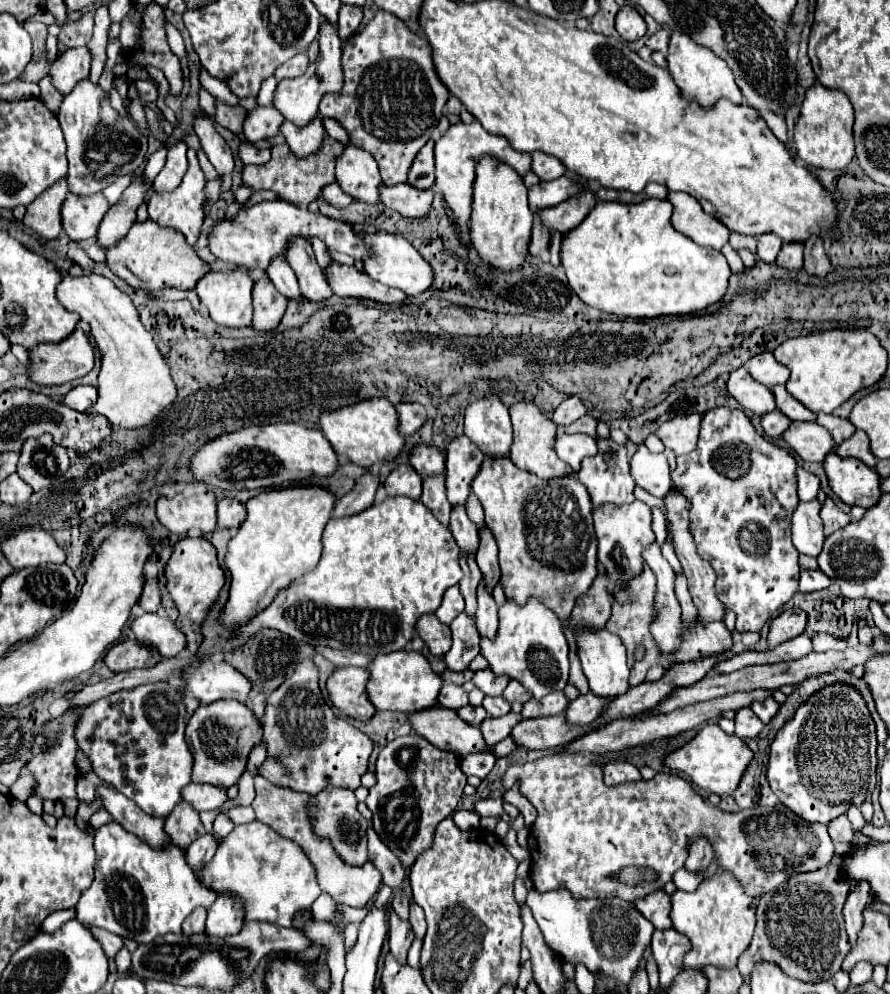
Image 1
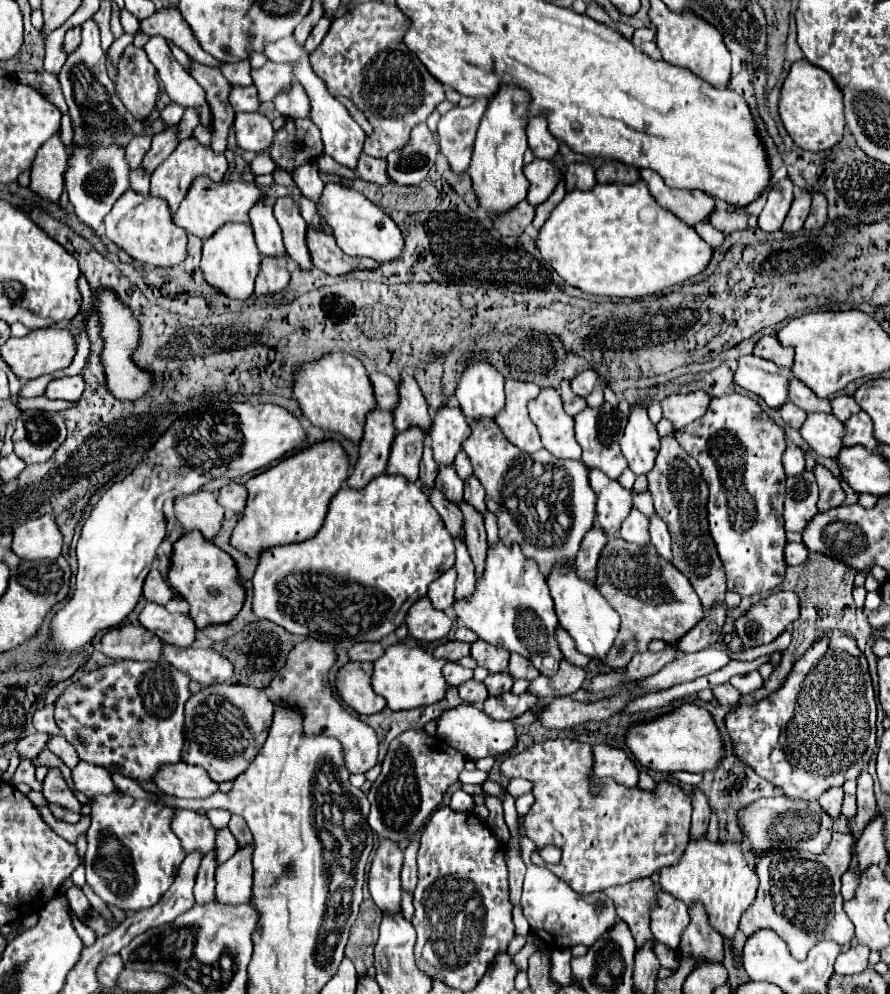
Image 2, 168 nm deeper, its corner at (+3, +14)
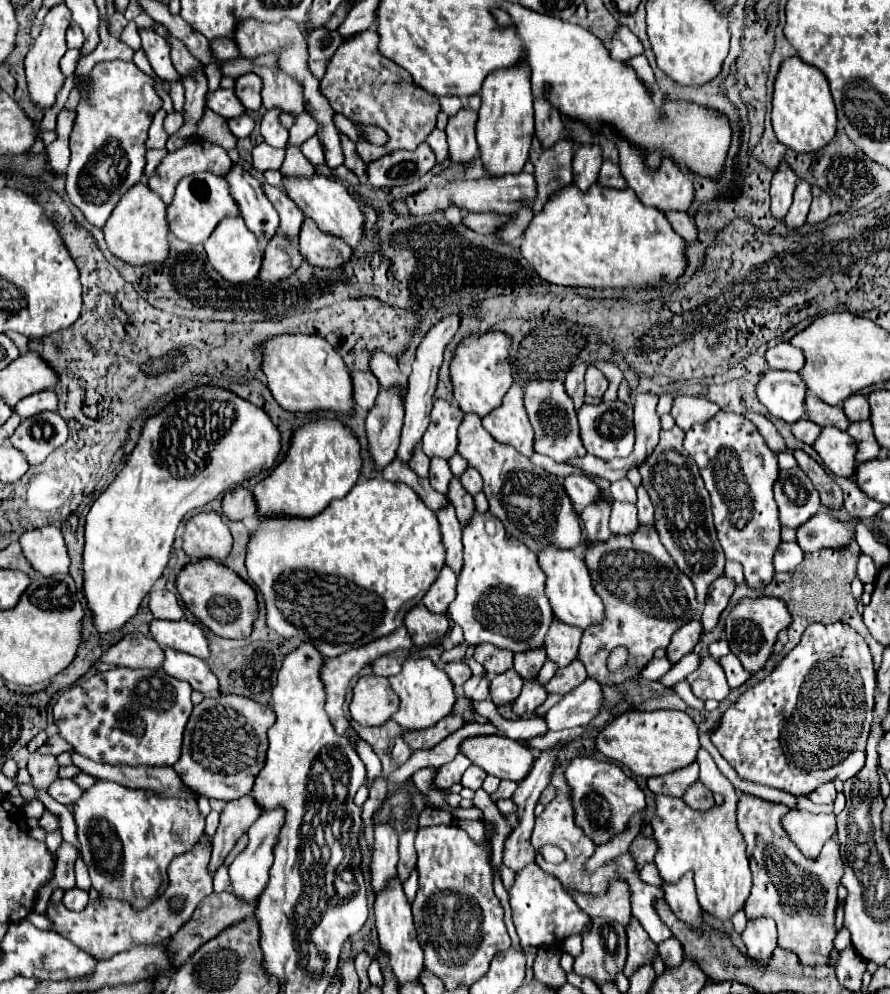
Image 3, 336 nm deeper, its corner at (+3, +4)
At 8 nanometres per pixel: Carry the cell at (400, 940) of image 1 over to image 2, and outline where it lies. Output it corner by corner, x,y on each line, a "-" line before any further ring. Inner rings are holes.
382,838
372,858
368,888
376,906
382,908
384,912
400,910
400,894
402,894
400,868
402,868
400,844

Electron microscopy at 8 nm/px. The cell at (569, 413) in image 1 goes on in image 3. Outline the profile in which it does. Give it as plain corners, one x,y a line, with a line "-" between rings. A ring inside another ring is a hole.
588,366
588,370
586,370
586,394
602,398
606,388
608,388
608,380
602,376
602,372
596,366

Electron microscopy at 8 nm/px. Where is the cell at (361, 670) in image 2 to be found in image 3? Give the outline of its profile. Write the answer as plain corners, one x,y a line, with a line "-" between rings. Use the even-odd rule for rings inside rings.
362,676
352,692
350,714
352,720
362,726
380,726
398,708
398,696
390,690
388,680
382,676

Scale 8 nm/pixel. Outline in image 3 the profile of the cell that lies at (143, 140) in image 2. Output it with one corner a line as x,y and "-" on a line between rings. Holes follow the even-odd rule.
160,110
160,112
154,116
152,126
150,126
150,134
148,134
148,140
146,140
146,150
152,150
152,148
158,148
158,150
160,150
160,148
164,148
166,138
168,138
168,134
166,134
164,128
162,128
164,116
166,116
166,110

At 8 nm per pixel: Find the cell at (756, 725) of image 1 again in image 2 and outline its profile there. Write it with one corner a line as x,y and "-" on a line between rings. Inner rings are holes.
724,682
724,684
714,686
712,692
714,692
714,698
718,700
718,704
732,706
732,704
738,704
740,702
740,692
730,682

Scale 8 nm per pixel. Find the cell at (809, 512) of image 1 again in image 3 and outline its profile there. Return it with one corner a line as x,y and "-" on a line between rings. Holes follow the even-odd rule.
800,468
780,470
774,500
780,508
780,522
794,530
820,512
820,496

